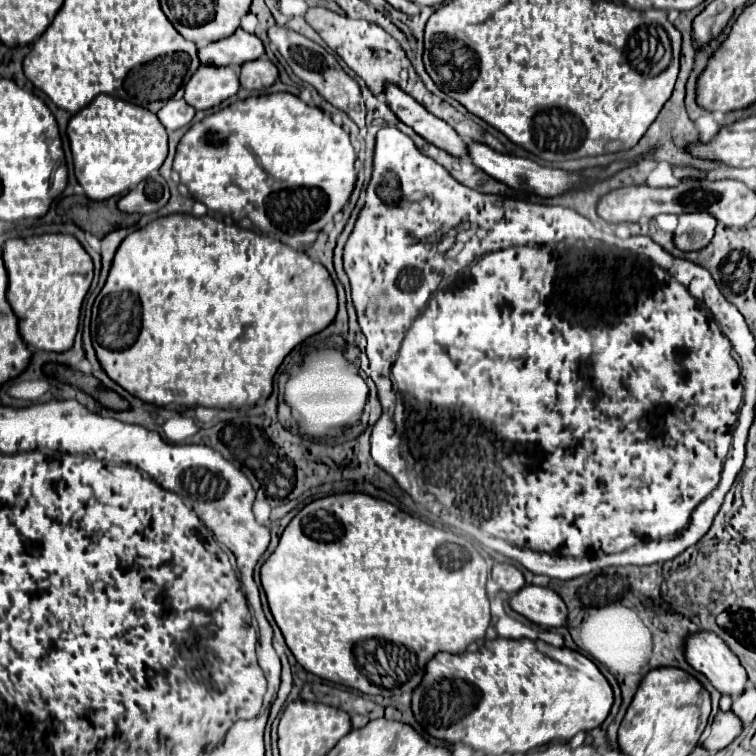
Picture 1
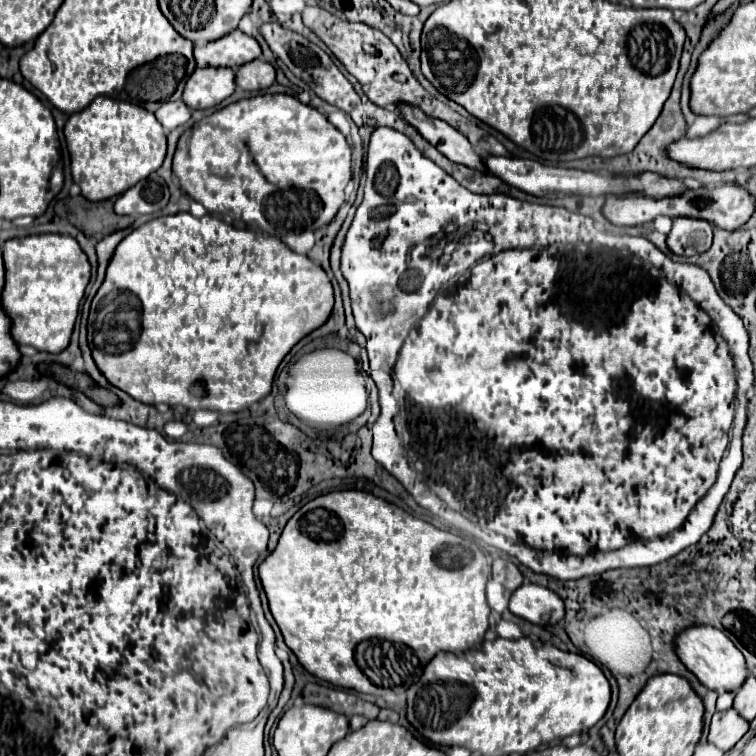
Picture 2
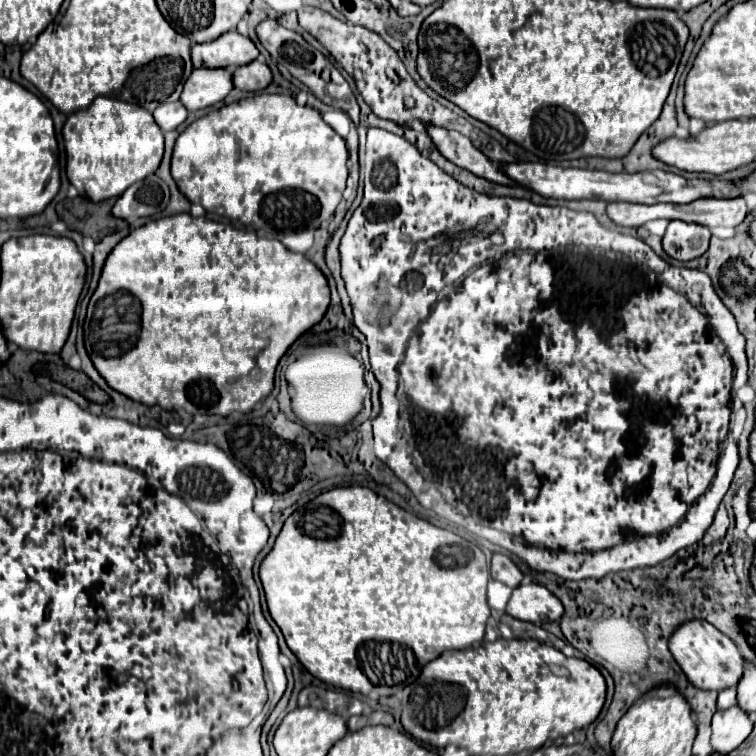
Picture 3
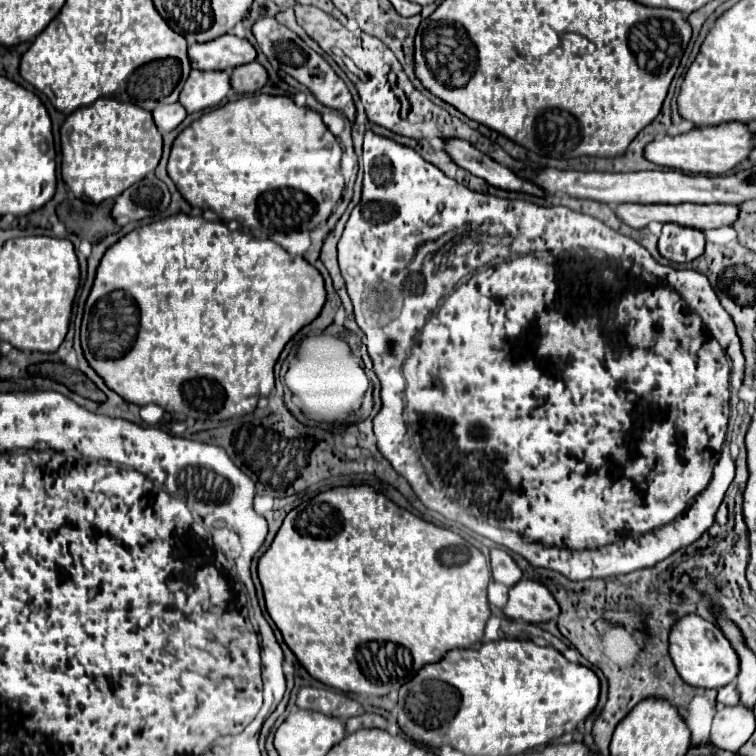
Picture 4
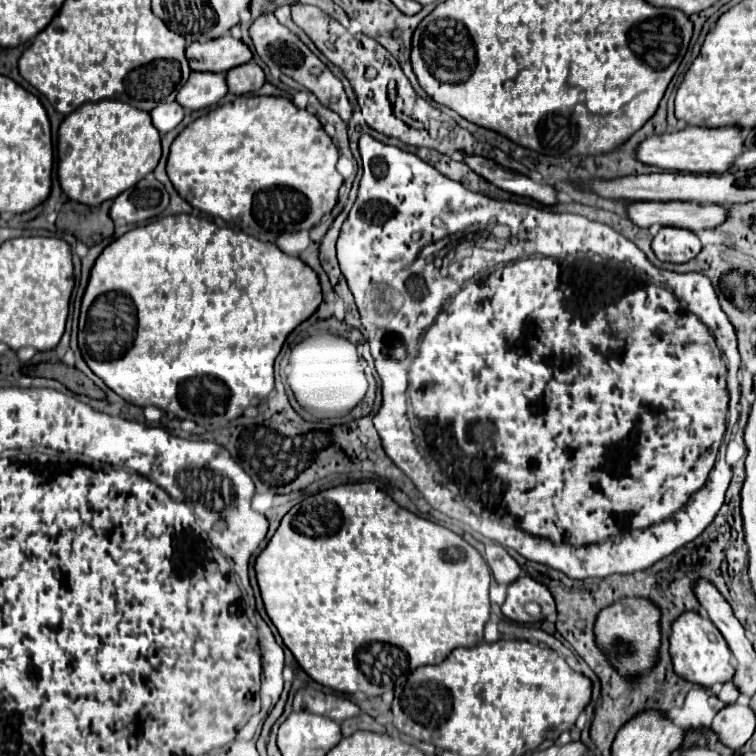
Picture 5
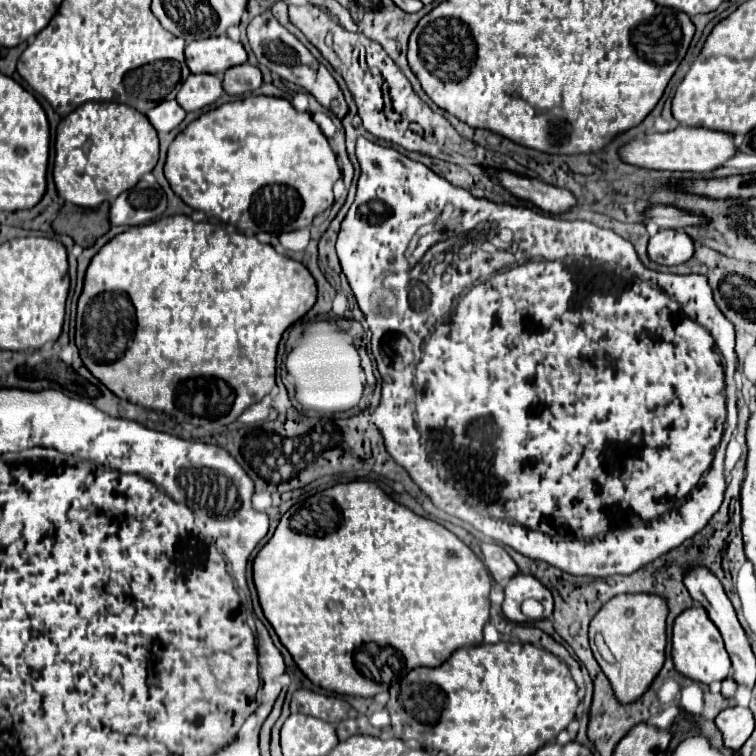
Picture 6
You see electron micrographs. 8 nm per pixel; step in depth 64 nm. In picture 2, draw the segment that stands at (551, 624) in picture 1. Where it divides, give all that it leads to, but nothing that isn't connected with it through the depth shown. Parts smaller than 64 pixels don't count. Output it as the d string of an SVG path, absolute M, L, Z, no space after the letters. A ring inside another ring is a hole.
M522 584L510 598L510 612L538 626L554 626L564 618L564 602L550 588Z

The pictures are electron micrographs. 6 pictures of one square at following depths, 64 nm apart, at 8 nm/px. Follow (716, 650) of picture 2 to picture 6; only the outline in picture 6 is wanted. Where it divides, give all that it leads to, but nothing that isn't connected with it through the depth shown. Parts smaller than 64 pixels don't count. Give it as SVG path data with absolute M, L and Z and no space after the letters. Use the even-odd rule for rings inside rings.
M700 606L684 610L674 620L674 628L672 628L672 660L674 660L676 672L680 672L682 676L686 676L686 678L690 678L694 682L700 682L700 684L712 684L716 680L722 682L732 672L732 664L730 664L730 656L728 656L728 652L724 648L724 640L720 640L718 628L712 624L708 614Z

